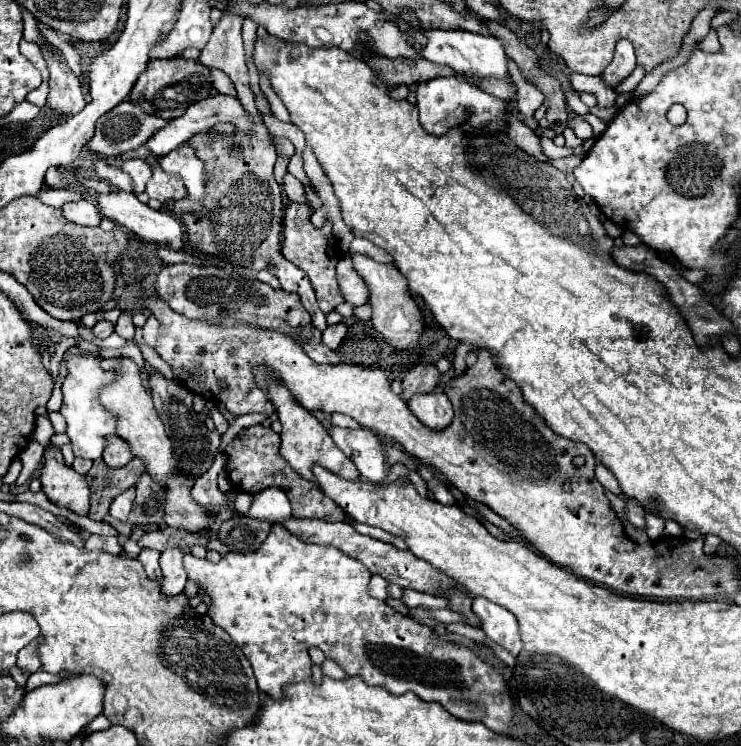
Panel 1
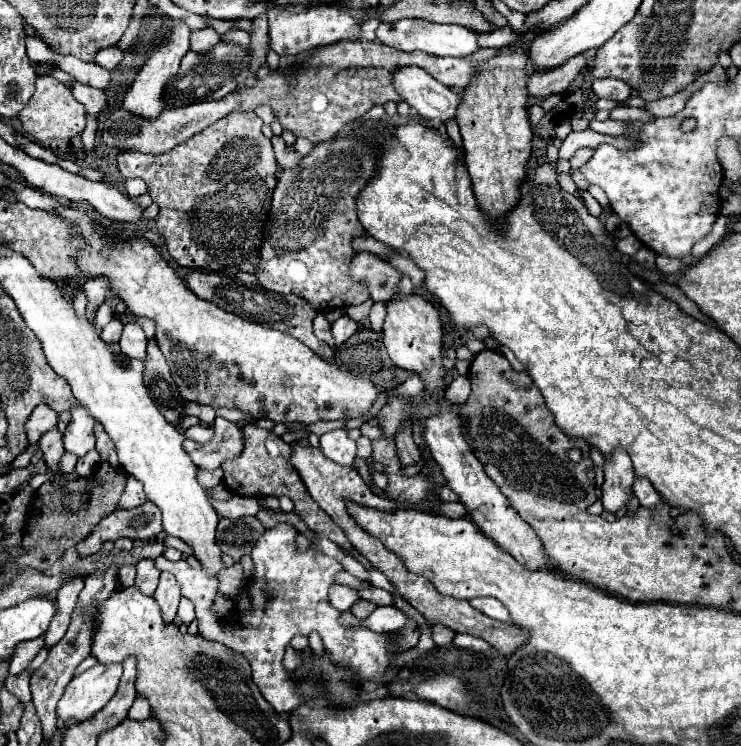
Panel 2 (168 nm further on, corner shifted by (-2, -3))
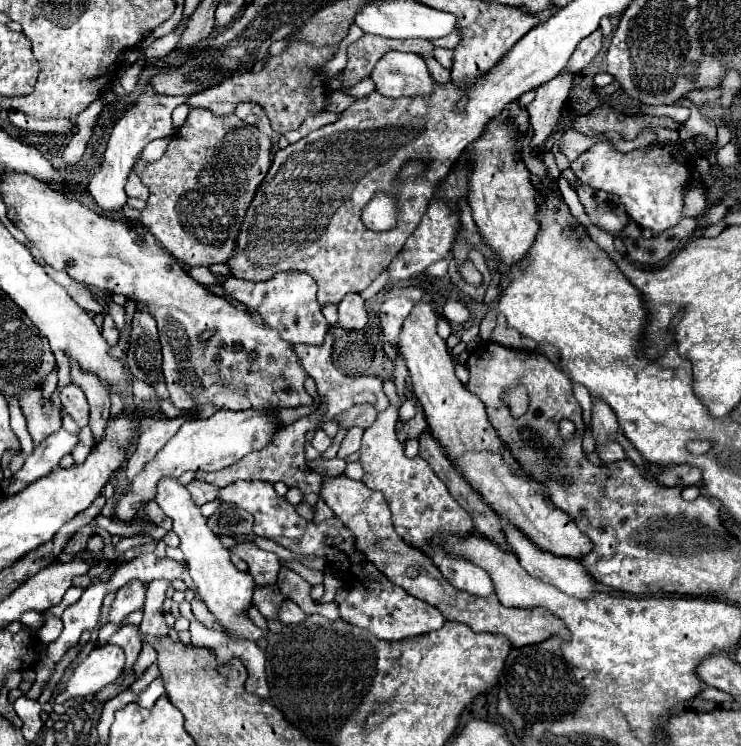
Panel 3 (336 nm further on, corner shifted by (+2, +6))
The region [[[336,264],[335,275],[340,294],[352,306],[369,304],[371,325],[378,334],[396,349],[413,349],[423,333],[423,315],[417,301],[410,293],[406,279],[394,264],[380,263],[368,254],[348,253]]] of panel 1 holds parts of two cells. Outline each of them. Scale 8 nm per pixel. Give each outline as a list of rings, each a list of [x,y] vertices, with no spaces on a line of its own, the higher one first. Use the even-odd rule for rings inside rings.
[[[348,253],[354,269],[369,290],[368,302],[371,308],[371,325],[378,334],[396,349],[413,349],[423,333],[423,315],[417,301],[410,293],[406,279],[394,264],[380,263],[368,254]]]
[[[341,256],[336,264],[335,275],[339,285],[340,294],[345,303],[352,306],[365,305],[368,302],[369,290],[362,278],[354,269],[351,257]]]

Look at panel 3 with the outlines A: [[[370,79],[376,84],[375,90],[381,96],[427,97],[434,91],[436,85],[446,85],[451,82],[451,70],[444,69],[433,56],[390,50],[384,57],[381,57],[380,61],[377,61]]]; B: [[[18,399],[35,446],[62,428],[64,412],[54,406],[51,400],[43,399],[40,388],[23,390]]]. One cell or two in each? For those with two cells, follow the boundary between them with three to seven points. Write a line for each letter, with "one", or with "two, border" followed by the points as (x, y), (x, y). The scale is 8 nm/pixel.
A: two, border (423, 56), (427, 69), (437, 84)
B: one

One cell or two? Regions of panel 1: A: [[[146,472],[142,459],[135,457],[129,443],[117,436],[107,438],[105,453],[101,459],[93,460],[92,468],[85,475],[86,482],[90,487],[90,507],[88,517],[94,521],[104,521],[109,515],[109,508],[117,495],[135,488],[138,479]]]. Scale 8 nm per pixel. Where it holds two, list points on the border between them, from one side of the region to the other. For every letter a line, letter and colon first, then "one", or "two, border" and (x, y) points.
A: two, border (135, 457), (124, 466), (117, 468), (107, 465), (101, 459)

